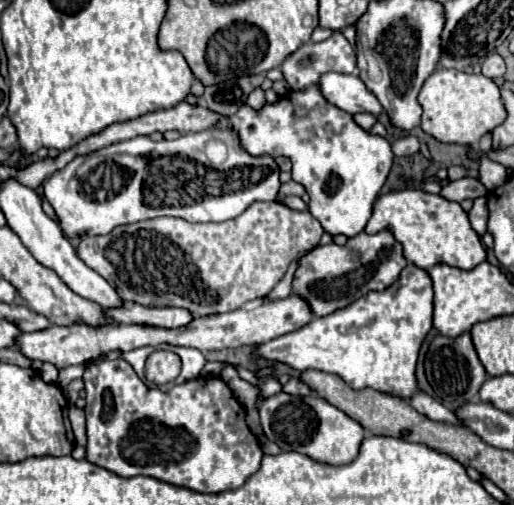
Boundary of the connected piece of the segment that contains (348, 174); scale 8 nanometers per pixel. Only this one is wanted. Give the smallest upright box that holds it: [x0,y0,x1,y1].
[215,83,393,237]

